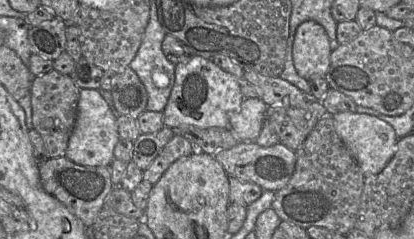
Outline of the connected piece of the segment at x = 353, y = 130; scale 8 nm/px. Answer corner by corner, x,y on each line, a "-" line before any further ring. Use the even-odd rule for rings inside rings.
357,112
333,114
336,132
364,174
380,173
397,151
398,136
384,120

